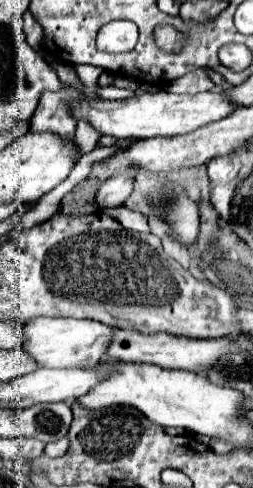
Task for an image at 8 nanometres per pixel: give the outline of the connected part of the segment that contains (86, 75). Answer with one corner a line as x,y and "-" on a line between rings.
76,64
74,70
76,70
78,78
84,82
84,86
88,88
86,97
93,98
94,96
97,96
92,90
98,86
98,84
96,84
96,82
98,82
98,76
100,76
104,70
98,68
98,66
88,66
88,64

